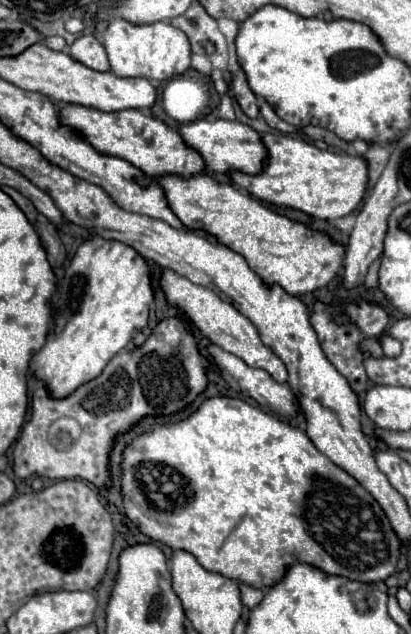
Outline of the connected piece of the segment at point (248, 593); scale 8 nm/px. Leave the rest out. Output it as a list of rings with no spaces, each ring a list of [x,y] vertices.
[[[240,585],[240,591],[242,591],[242,603],[250,609],[258,607],[260,601],[264,599],[264,591],[262,589],[254,589],[254,587],[248,587],[248,585]]]

